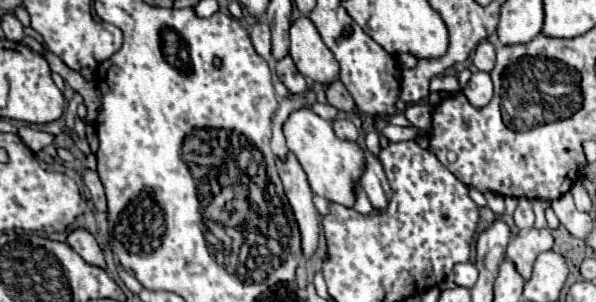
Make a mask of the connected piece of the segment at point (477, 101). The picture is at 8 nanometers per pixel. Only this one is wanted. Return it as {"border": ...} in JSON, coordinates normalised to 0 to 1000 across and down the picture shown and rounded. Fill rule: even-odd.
{"border":[[[810,235],[794,242],[784,281],[777,288],[777,315],[794,354],[814,354],[827,321],[827,275],[820,242],[810,242]]]}

